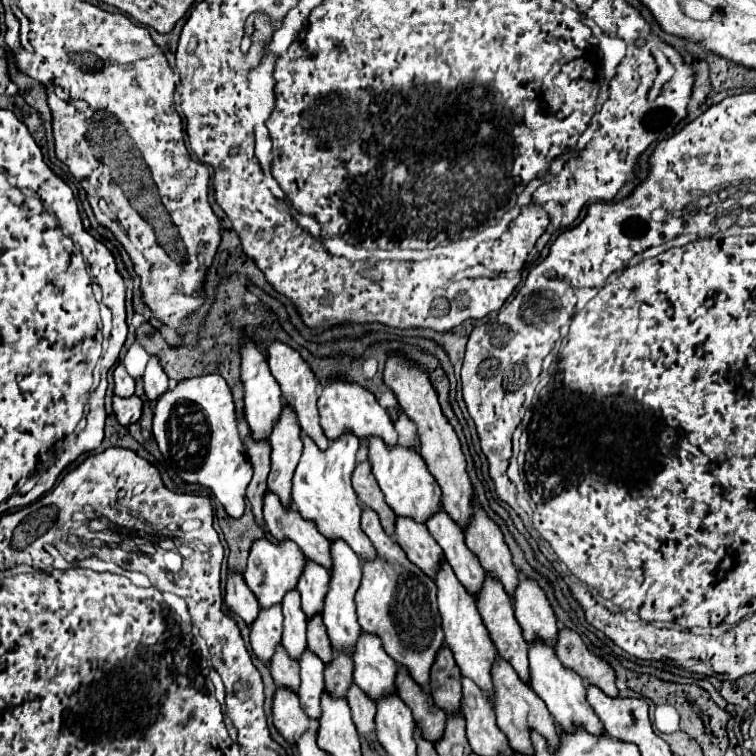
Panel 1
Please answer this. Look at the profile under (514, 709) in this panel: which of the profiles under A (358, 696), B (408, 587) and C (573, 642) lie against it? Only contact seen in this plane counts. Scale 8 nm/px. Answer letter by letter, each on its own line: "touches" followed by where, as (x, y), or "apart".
A: apart
B: apart
C: apart

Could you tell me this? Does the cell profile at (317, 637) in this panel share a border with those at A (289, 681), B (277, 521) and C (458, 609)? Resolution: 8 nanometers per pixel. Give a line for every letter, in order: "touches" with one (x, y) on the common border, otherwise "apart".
A: apart
B: apart
C: apart

